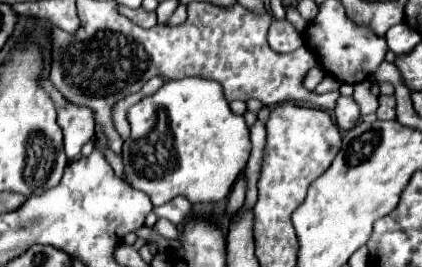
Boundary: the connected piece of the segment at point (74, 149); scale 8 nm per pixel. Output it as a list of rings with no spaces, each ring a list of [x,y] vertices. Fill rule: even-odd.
[[[69,103],[69,107],[57,111],[57,123],[63,131],[65,153],[71,161],[79,157],[83,145],[95,135],[93,113],[87,107],[77,107],[75,103]]]

